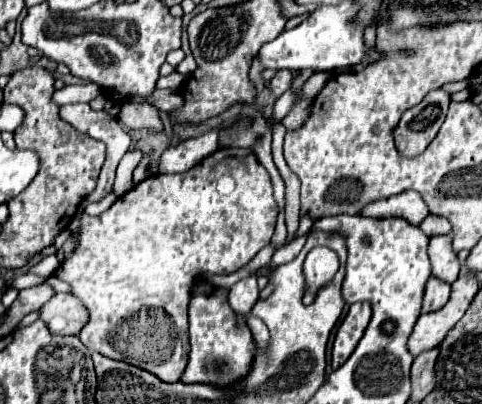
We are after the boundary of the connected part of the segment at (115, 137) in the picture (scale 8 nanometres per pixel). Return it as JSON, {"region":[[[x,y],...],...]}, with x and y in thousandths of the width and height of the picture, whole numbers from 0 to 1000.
{"region":[[[180,255],[131,260],[131,265],[127,265],[127,290],[135,290],[135,300],[139,300],[139,304],[147,304],[160,324],[180,329],[180,334],[197,344],[210,344],[210,349],[218,349],[218,359],[222,359],[222,399],[218,399],[218,408],[214,408],[214,418],[210,418],[210,433],[205,433],[201,463],[197,463],[197,473],[193,473],[193,478],[185,478],[185,483],[180,483],[180,493],[172,498],[172,512],[180,512],[185,502],[210,498],[218,483],[226,483],[226,478],[234,473],[239,418],[243,418],[243,408],[247,408],[255,384],[263,376],[272,356],[272,342],[261,322],[247,309],[247,300],[243,300],[234,285],[226,285],[222,275],[193,275]]]}

